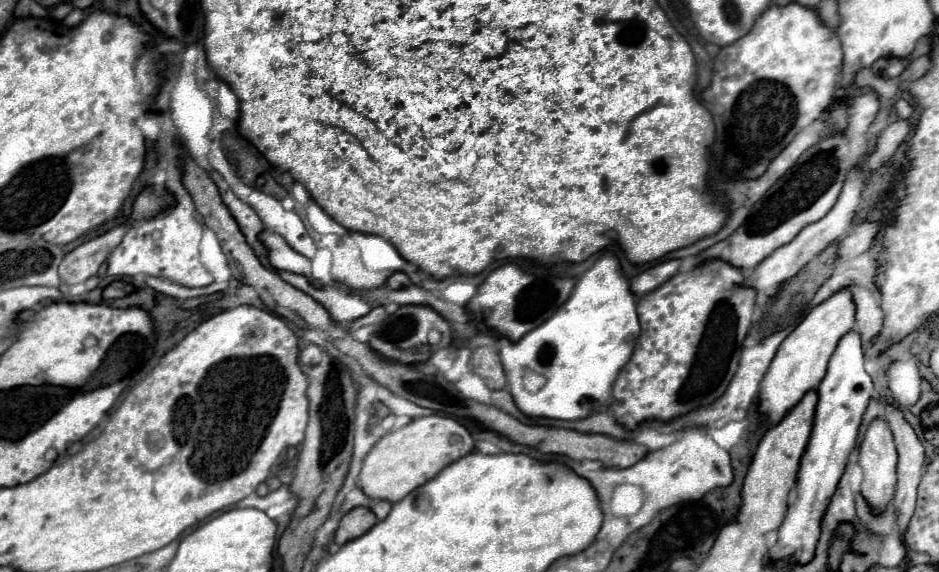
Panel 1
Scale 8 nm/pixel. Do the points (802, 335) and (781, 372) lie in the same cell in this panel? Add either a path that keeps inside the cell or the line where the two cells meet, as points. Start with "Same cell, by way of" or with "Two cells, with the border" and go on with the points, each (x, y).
Same cell, by way of (790, 360)

